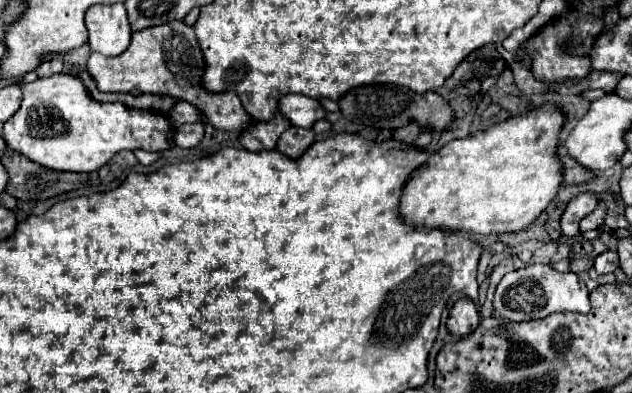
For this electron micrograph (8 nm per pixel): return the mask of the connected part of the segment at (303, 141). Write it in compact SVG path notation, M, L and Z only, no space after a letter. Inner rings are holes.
M290 127L282 133L282 139L278 139L276 149L290 159L298 159L312 143L314 143L314 131L312 129Z

